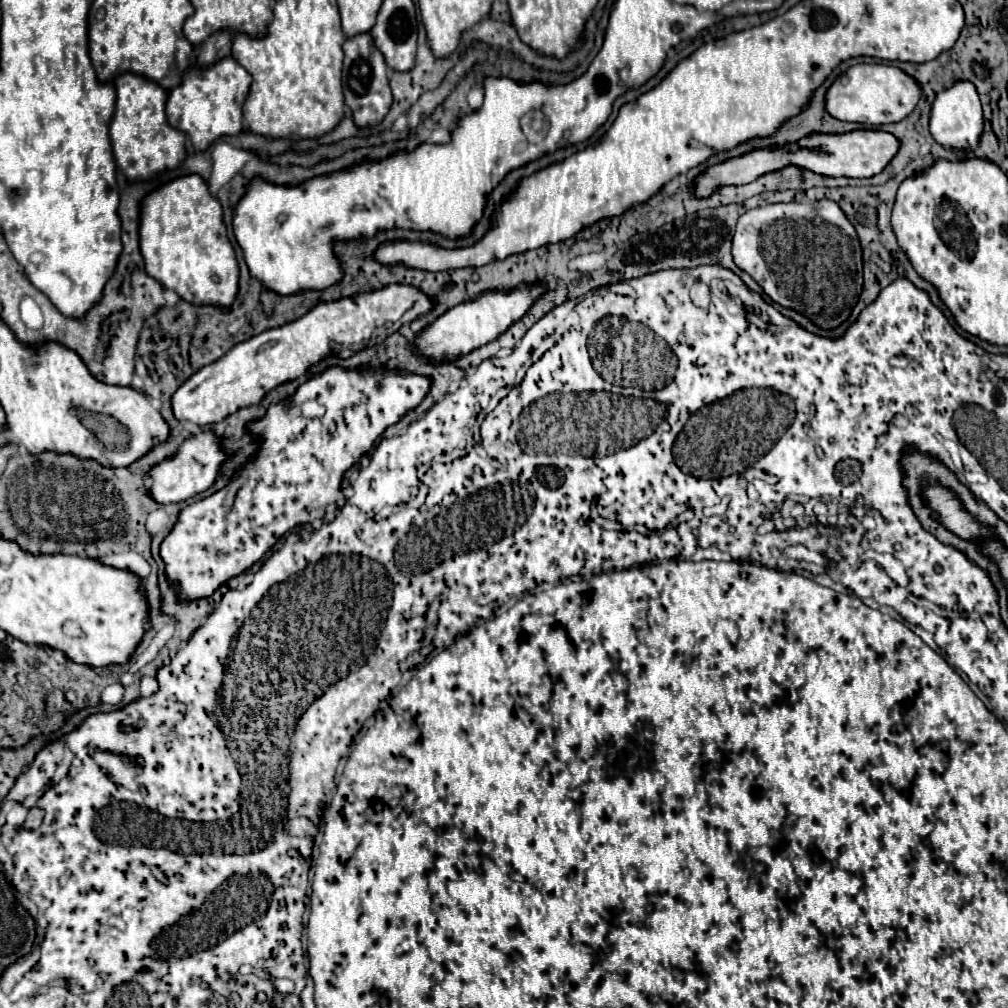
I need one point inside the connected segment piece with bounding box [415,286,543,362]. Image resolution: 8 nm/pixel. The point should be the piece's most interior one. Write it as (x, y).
(467, 326)

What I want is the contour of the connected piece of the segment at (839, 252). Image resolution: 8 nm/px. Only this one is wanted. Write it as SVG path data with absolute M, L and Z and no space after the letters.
M819 200L813 204L769 204L745 212L739 218L733 236L733 260L741 270L753 276L753 280L773 302L793 308L795 312L797 304L801 304L801 308L809 312L809 318L813 318L813 308L821 312L829 300L845 300L845 304L855 304L863 288L863 258L857 232L839 204L831 200Z

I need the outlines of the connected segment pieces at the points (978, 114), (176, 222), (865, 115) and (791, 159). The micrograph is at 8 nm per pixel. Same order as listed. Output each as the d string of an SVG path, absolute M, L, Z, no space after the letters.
M959 80L951 88L937 92L929 116L931 136L945 148L975 148L983 132L983 112L975 86L969 80Z
M199 174L179 176L167 184L149 192L139 206L139 248L145 260L145 270L149 276L159 280L165 288L173 288L179 298L191 304L217 304L229 308L233 296L237 294L239 266L235 260L235 250L227 238L223 224L223 210L219 200L209 192L207 182Z
M857 64L843 72L825 94L825 110L843 122L859 122L859 124L891 124L903 120L917 104L921 96L921 88L911 76L905 76L897 66L889 64Z
M853 130L853 132L845 132L845 134L813 132L791 144L783 144L777 148L755 148L741 156L735 156L725 162L719 162L715 166L709 166L705 172L701 172L695 178L693 196L709 198L713 192L717 192L723 186L749 184L749 182L755 182L757 178L761 178L769 172L777 172L785 166L799 166L799 168L805 168L805 170L811 170L815 174L823 174L823 176L869 178L873 174L879 174L895 154L897 154L897 138L891 136L889 132L879 132L879 130Z

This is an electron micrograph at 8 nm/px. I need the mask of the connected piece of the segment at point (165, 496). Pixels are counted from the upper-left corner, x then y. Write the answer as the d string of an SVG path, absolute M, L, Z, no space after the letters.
M205 430L205 432L199 432L191 438L187 438L179 452L161 460L159 464L155 464L147 476L145 476L145 488L147 488L147 494L157 502L157 504L171 504L171 502L183 502L187 498L193 498L195 494L201 494L205 492L215 480L217 480L217 474L219 474L219 464L225 460L223 452L219 450L219 440L215 438L213 432Z

